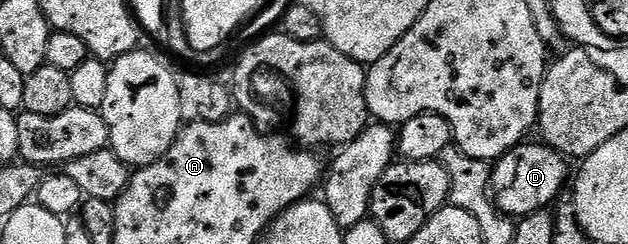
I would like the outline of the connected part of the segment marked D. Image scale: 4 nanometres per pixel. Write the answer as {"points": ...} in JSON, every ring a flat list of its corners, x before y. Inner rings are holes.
{"points":[[524,142,516,148,509,149,500,160,494,161,491,169,489,191,495,207,505,216,522,218,550,209,568,183,568,157,545,143,531,143]]}

